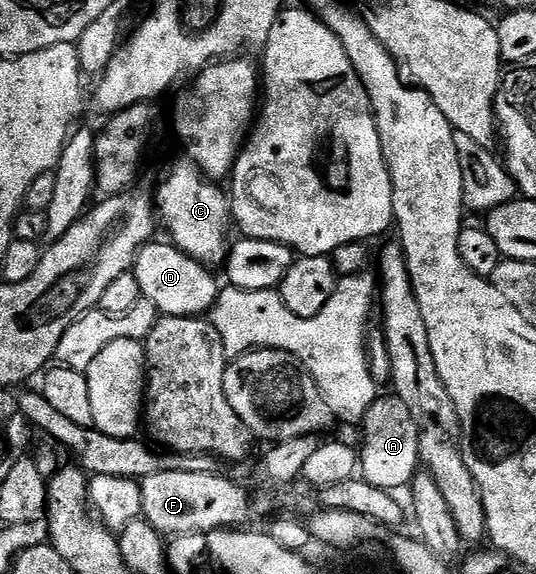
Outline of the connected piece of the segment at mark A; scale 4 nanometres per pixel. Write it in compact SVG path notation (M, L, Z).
M379 395L368 407L366 417L360 423L360 477L387 491L405 490L420 469L418 456L418 428L408 412L408 407L393 395Z

